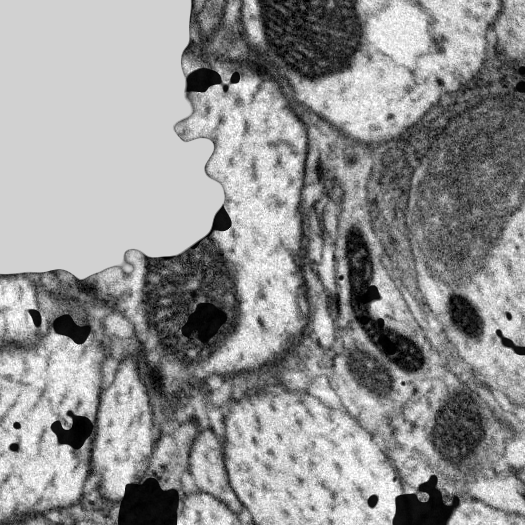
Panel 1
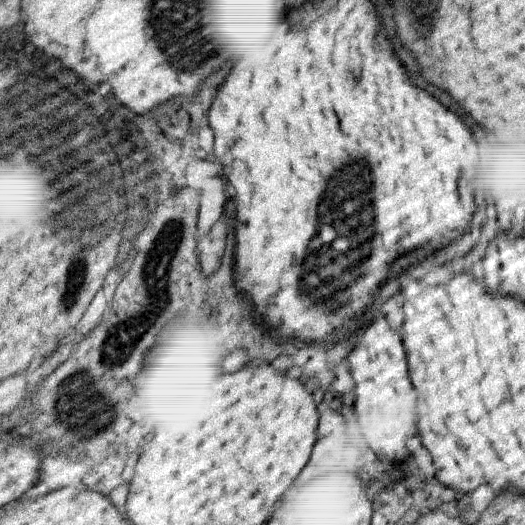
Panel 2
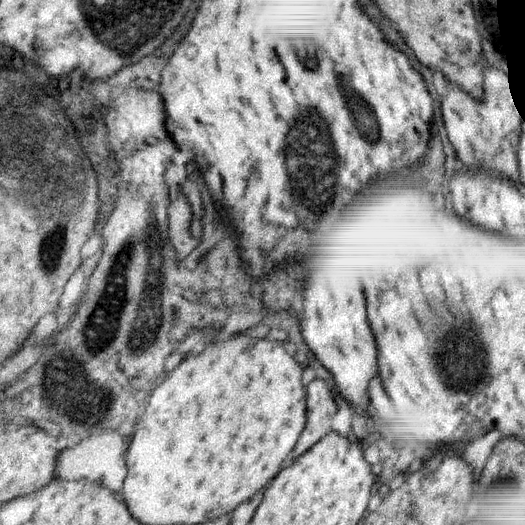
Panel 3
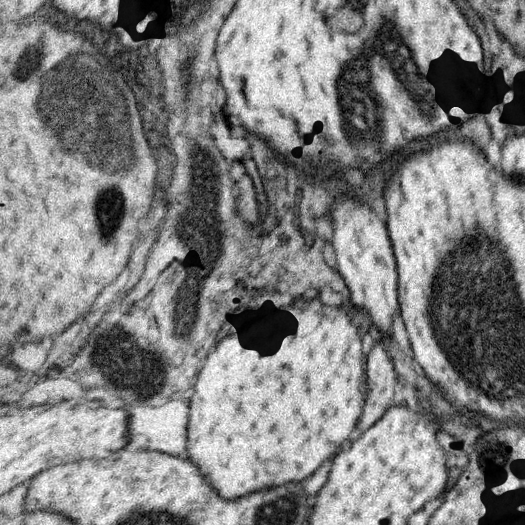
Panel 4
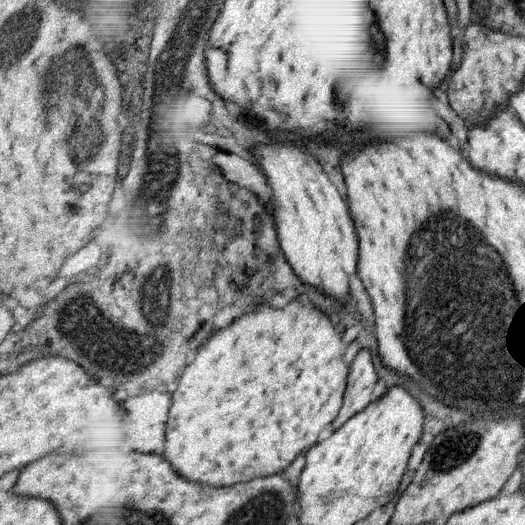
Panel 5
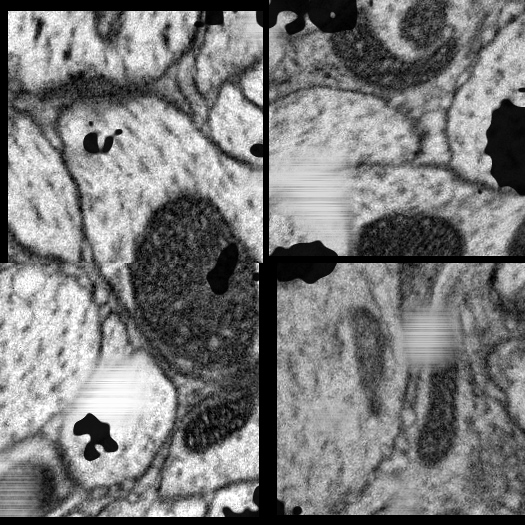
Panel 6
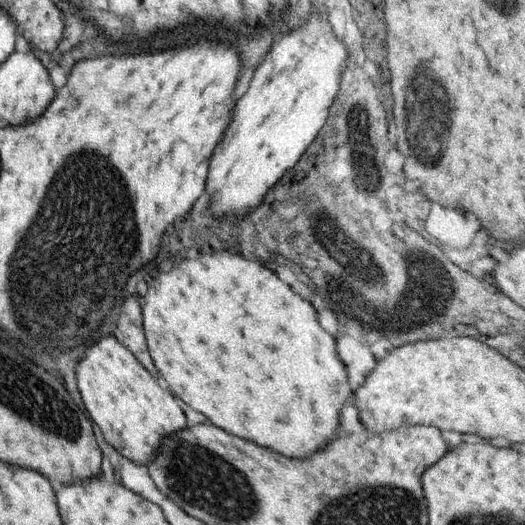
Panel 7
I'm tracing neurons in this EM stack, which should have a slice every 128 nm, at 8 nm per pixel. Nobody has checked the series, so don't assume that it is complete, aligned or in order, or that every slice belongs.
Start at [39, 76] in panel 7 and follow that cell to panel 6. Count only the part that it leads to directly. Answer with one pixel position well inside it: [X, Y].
[244, 130]

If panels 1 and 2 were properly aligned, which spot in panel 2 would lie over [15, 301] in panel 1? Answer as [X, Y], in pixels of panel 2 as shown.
[509, 301]

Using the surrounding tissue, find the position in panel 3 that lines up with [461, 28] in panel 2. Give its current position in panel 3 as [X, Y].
[412, 7]

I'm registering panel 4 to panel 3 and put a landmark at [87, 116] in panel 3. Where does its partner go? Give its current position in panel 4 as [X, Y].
[149, 111]

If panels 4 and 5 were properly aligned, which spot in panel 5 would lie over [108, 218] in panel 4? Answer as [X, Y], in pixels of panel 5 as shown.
[72, 224]

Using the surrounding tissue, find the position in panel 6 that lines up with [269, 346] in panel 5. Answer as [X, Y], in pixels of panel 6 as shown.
[9, 328]

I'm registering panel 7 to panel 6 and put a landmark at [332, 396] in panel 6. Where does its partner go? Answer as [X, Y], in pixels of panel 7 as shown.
[468, 142]

